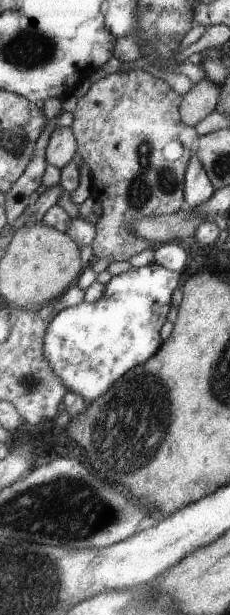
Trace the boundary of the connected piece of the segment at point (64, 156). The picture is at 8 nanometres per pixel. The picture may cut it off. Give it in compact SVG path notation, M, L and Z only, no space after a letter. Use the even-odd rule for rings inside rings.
M56 126L45 149L45 160L61 169L77 152L77 139L70 126Z

